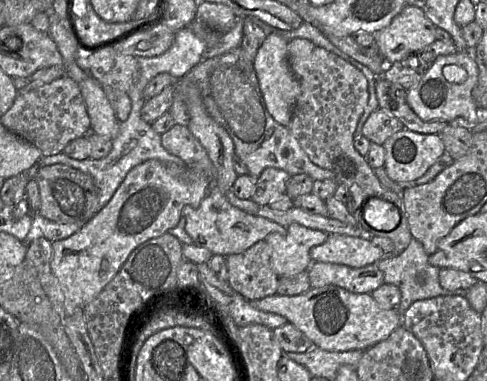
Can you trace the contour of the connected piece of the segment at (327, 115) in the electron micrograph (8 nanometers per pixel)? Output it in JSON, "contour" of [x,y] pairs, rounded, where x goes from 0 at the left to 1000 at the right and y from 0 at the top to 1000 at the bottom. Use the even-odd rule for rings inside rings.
{"contour":[[[632,102],[595,105],[589,136],[595,178],[616,223],[616,247],[591,339],[647,433],[682,449],[688,457],[688,475],[715,493],[719,517],[710,541],[735,591],[764,619],[791,622],[809,638],[809,659],[793,669],[825,664],[848,619],[840,601],[823,509],[789,491],[752,412],[727,386],[727,352],[758,262],[756,213],[749,197],[694,144],[651,121]],[[762,517],[801,530],[817,546],[821,583],[811,601],[778,606],[752,583],[747,543]]]}

